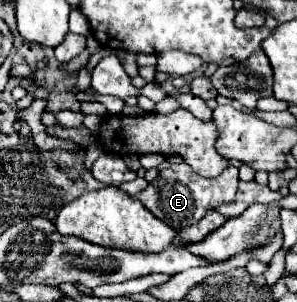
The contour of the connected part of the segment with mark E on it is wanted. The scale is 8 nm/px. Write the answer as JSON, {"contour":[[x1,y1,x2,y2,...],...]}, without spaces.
{"contour":[[176,163,170,169,160,171,160,175,140,193,134,195,134,199,142,201,142,205,160,221,170,225,174,231,180,231,184,227,190,227,198,223,210,209,218,207,220,203,230,203,236,195,238,187,238,169,228,167,218,177,206,179,196,175,186,163]]}

